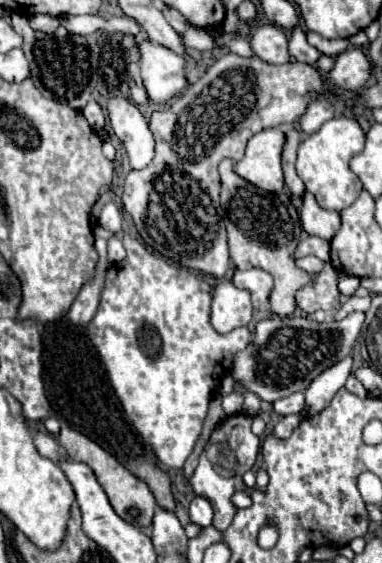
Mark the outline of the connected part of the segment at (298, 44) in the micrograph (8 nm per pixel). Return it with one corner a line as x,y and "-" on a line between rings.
295,30
291,32
291,38
289,38
289,54
291,54
295,60
307,62
307,64
313,64
313,62
321,56
321,52
317,52
317,50
307,42
307,38
305,38
303,34
297,34
297,36
295,36

